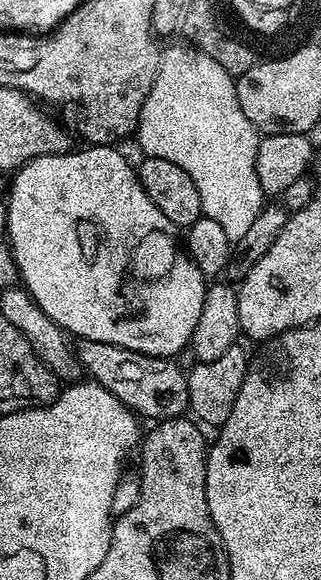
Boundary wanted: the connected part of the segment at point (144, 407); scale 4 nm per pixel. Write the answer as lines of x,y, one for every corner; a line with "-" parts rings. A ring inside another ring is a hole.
80,340
75,345
74,355
81,369
95,380
114,398
118,398
137,417
148,422
172,420
175,416
184,416
189,411
188,377
185,369
176,365
175,359
166,356
138,354
110,342
-
145,416
145,417
144,417

